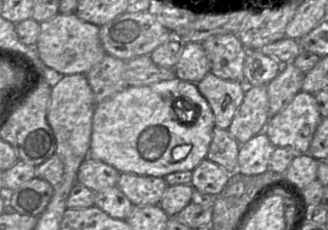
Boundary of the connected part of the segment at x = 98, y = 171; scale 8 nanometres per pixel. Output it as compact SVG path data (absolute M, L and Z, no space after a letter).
M87 157L77 172L77 182L93 192L117 186L119 172L112 166Z

